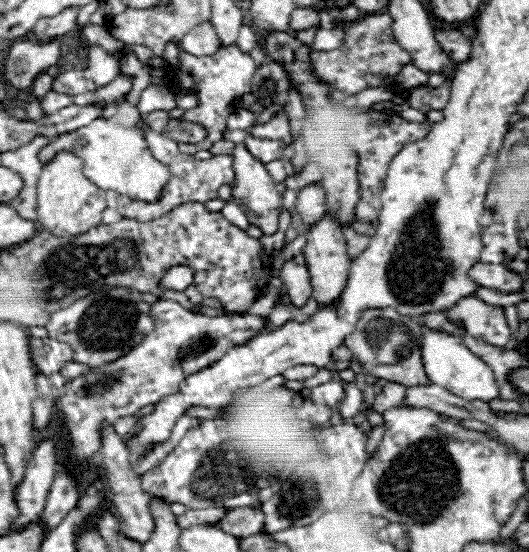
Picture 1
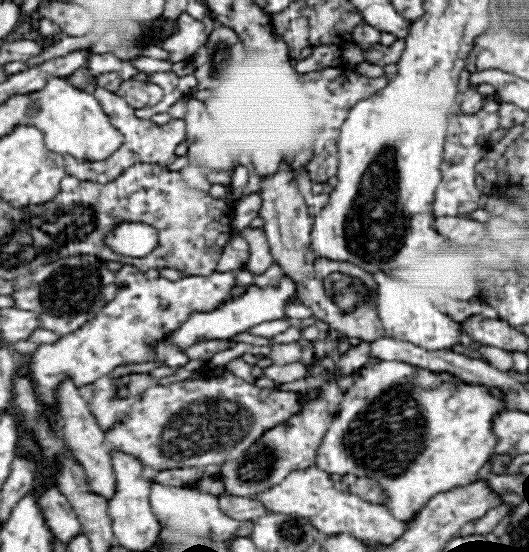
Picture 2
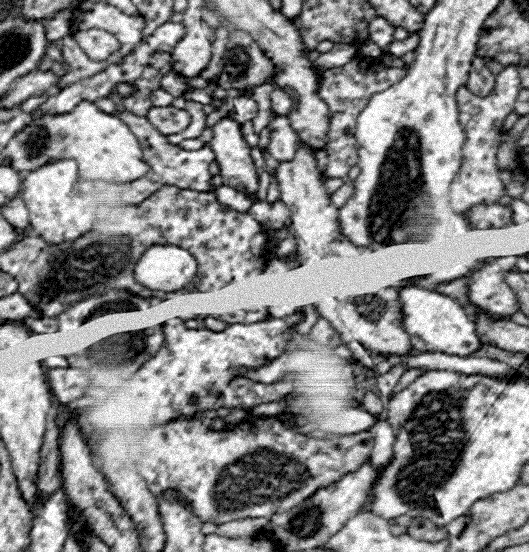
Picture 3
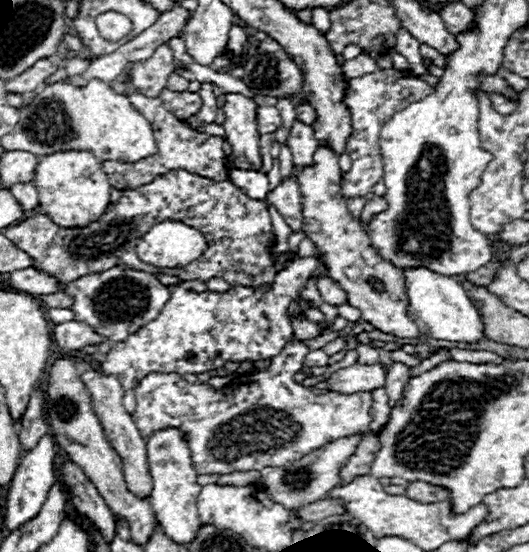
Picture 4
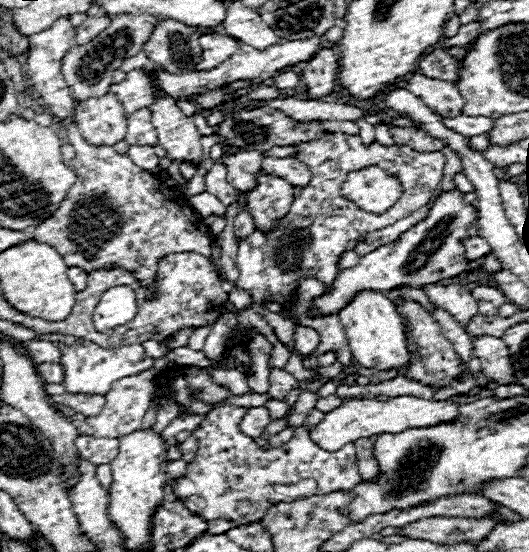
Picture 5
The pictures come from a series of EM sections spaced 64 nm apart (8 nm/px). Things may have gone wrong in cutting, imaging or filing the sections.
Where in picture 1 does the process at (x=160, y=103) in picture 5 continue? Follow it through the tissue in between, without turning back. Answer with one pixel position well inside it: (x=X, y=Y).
(x=253, y=187)

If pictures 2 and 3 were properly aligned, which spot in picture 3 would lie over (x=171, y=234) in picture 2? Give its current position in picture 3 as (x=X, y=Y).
(x=205, y=262)

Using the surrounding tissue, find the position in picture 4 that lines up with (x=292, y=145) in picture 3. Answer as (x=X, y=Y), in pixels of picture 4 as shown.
(x=315, y=157)

